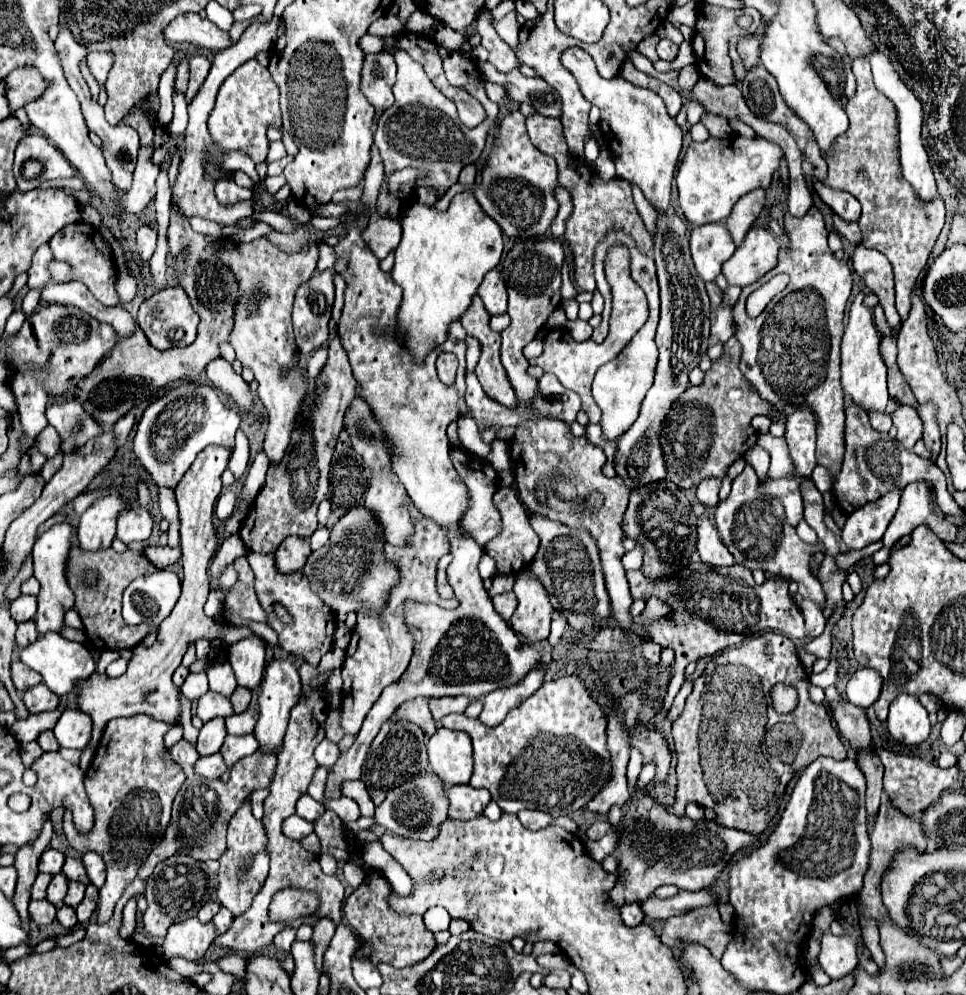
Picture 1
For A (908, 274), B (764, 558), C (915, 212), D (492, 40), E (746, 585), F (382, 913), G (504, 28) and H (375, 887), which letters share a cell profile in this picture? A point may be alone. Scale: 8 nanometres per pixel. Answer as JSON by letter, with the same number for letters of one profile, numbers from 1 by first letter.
{"A":1,"B":2,"C":1,"D":3,"E":4,"F":5,"G":6,"H":5}

